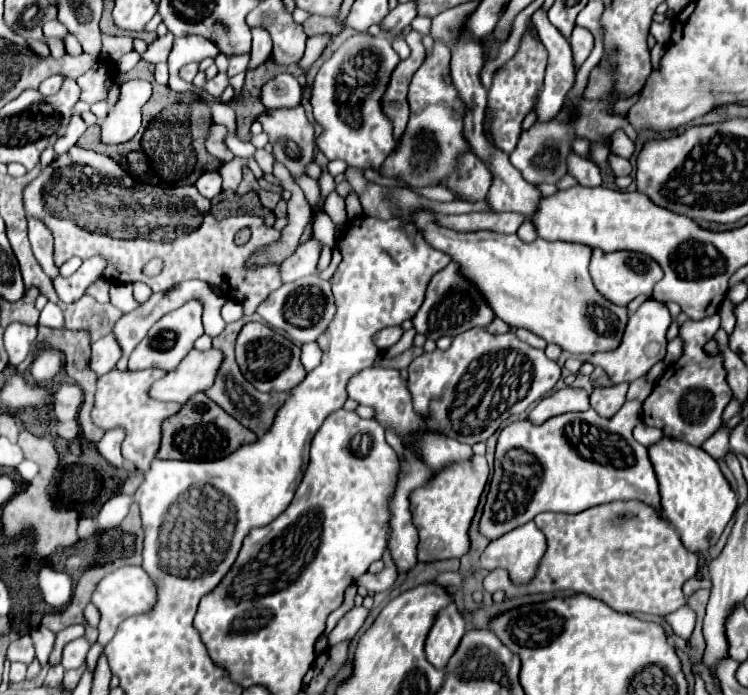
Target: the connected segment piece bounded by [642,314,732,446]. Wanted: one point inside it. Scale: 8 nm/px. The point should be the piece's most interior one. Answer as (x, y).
(687, 403)

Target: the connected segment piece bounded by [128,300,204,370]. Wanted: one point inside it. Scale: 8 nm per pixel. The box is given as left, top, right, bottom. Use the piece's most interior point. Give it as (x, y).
(172, 337)

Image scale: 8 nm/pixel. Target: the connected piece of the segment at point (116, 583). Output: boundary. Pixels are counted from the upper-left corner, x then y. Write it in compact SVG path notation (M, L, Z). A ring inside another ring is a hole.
M124 566L120 570L108 574L98 584L96 592L92 594L92 602L98 606L98 610L102 614L102 620L98 624L98 630L100 630L98 642L100 642L100 646L106 646L114 638L120 622L124 622L132 614L146 614L148 610L152 610L152 606L156 604L156 584L152 582L152 578L148 578L148 574L142 566Z

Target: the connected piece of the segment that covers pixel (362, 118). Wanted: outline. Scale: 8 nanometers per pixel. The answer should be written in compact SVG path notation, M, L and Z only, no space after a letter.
M366 32L348 38L334 56L324 62L314 80L310 103L316 122L322 126L316 144L328 160L344 160L348 166L378 170L386 156L396 148L392 124L382 114L380 98L384 96L390 74L398 62L400 58L384 34L372 38Z

